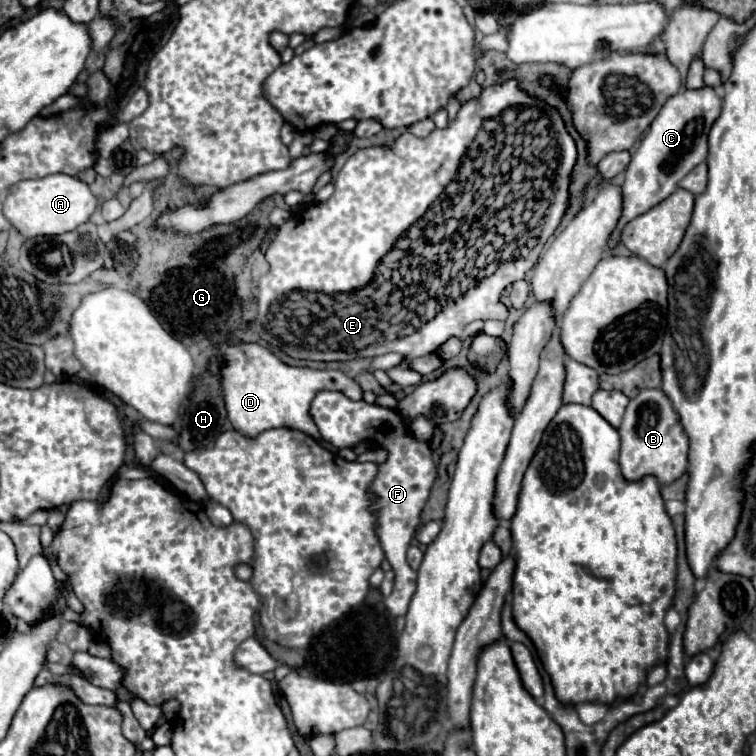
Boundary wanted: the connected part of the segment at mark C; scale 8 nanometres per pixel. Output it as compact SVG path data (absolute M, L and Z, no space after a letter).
M713 88L701 90L681 90L677 96L671 96L661 108L655 122L649 126L647 136L643 138L639 150L633 154L623 182L623 216L619 220L619 228L613 232L613 240L609 246L617 244L617 232L625 226L625 222L635 216L647 212L661 200L665 200L679 184L679 180L689 174L699 162L705 162L707 156L707 134L713 122L721 112L721 98Z

